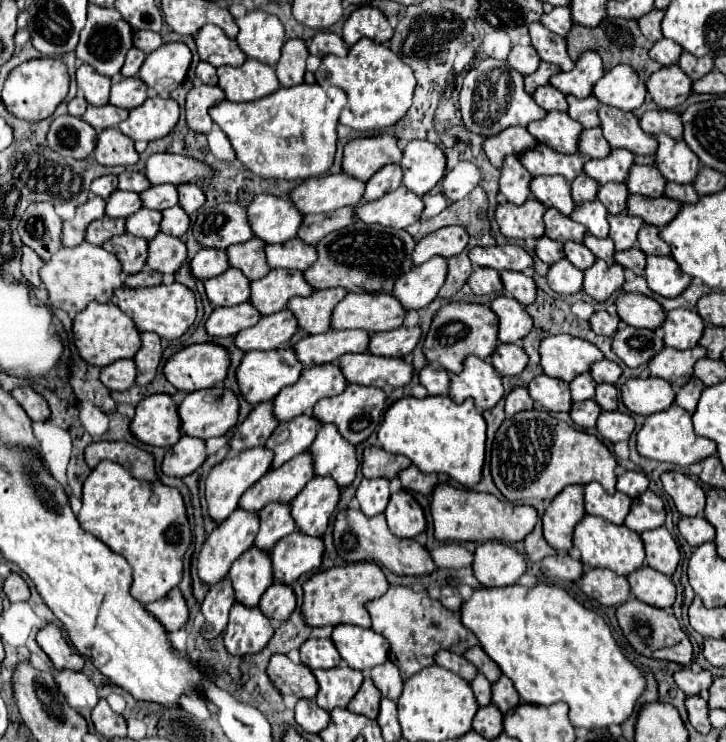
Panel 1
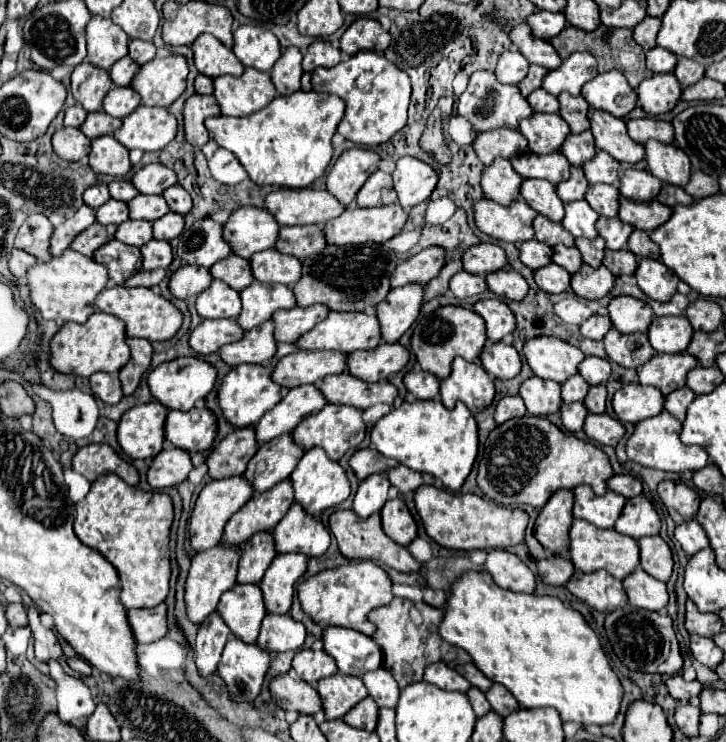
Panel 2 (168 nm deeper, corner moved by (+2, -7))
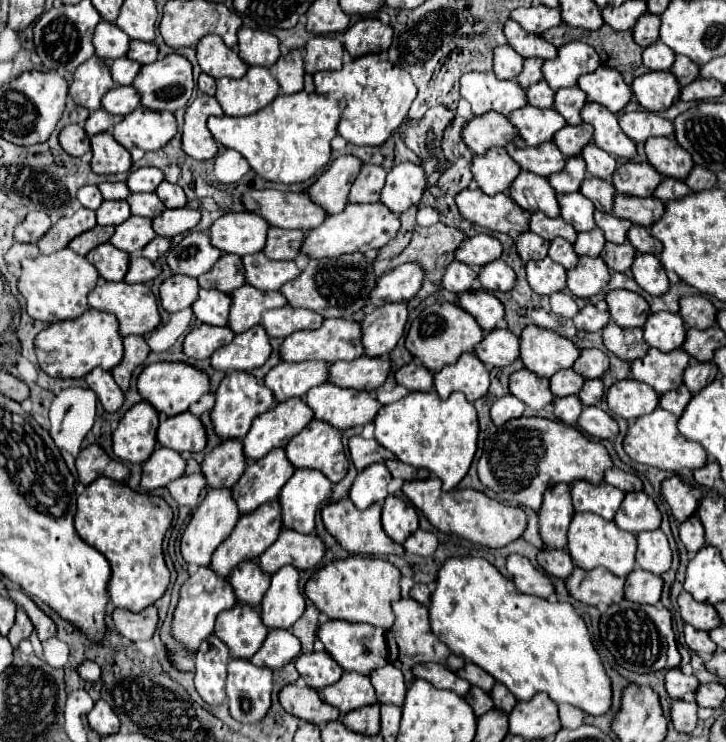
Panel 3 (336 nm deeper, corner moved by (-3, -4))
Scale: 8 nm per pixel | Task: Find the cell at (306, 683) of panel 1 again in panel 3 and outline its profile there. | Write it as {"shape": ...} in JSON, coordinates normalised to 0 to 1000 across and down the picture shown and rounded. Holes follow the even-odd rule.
{"shape":[[[415,920],[393,923],[384,934],[384,945],[395,961],[434,977],[448,977],[450,972],[467,966],[467,958],[459,950],[450,950],[445,942],[439,942],[434,929]]]}

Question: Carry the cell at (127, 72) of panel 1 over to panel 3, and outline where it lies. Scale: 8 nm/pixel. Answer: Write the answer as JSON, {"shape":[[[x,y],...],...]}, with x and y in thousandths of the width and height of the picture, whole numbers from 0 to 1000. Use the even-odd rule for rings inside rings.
{"shape":[[[167,77],[167,80],[158,80],[153,85],[153,101],[156,101],[156,109],[158,115],[180,115],[183,106],[189,104],[194,88],[178,77]]]}

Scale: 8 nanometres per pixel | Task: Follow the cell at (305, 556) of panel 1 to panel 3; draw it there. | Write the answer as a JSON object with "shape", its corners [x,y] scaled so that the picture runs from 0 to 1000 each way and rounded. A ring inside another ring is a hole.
{"shape":[[[393,761],[373,780],[373,791],[360,810],[360,832],[371,848],[398,848],[417,829],[420,807],[412,799],[412,772],[404,761]]]}

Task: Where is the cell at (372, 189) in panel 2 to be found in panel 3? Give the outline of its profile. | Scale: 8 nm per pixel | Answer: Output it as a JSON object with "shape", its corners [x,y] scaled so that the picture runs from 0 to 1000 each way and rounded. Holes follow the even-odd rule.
{"shape":[[[500,222],[494,239],[489,241],[483,260],[481,260],[481,274],[517,274],[525,268],[525,255],[530,249],[533,230],[519,222]]]}

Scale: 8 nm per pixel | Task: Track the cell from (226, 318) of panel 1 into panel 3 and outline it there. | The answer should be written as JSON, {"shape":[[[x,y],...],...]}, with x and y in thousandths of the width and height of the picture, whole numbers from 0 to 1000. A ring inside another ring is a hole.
{"shape":[[[277,438],[269,441],[258,449],[252,473],[263,484],[285,484],[291,481],[302,468],[318,462],[324,449],[315,441],[291,441],[291,438]]]}

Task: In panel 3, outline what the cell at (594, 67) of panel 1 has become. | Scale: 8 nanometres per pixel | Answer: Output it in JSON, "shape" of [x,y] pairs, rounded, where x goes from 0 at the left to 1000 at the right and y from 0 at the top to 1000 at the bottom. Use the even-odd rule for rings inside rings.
{"shape":[[[781,58],[770,63],[767,77],[751,82],[748,101],[762,123],[795,115],[798,104],[825,90],[825,74],[809,58]]]}

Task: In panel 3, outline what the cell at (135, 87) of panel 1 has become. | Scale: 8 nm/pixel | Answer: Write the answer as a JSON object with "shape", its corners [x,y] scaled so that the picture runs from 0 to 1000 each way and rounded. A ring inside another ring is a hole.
{"shape":[[[178,115],[178,117],[156,117],[145,131],[142,131],[142,147],[153,150],[156,155],[178,155],[191,139],[194,131],[191,125]]]}

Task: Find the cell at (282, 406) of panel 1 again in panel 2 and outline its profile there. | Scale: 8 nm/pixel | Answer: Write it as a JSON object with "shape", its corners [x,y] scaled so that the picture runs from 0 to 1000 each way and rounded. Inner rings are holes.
{"shape":[[[430,518],[397,526],[391,536],[372,555],[366,555],[366,561],[361,561],[361,566],[355,566],[355,571],[350,574],[353,596],[364,598],[388,585],[399,585],[416,563],[441,555],[446,547],[449,539]]]}

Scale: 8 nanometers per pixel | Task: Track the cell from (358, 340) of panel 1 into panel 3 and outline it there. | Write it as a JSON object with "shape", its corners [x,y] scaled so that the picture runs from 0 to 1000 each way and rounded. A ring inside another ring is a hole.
{"shape":[[[387,487],[368,503],[365,519],[379,530],[382,540],[393,540],[398,535],[420,535],[428,522],[448,516],[450,508],[453,492],[448,487]]]}

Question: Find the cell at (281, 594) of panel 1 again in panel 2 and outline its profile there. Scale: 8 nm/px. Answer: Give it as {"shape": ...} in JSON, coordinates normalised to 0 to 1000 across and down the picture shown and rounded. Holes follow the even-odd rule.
{"shape":[[[369,827],[361,836],[361,846],[353,868],[372,881],[383,881],[397,876],[413,876],[419,860],[421,860],[421,846],[413,838],[402,836],[399,827],[394,830]]]}

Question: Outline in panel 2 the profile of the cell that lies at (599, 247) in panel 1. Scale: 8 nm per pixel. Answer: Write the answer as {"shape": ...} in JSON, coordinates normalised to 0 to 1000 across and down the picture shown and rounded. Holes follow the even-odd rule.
{"shape":[[[821,318],[818,323],[810,321],[793,321],[793,334],[802,342],[802,350],[818,361],[824,361],[829,356],[832,348],[832,323],[826,318]]]}

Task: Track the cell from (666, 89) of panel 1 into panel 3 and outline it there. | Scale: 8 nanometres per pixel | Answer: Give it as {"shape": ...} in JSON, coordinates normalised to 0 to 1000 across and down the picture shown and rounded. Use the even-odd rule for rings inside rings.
{"shape":[[[897,96],[891,101],[883,101],[872,109],[869,120],[883,142],[905,142],[905,144],[888,144],[891,150],[899,152],[921,147],[938,125],[938,115],[933,112],[924,96]]]}

